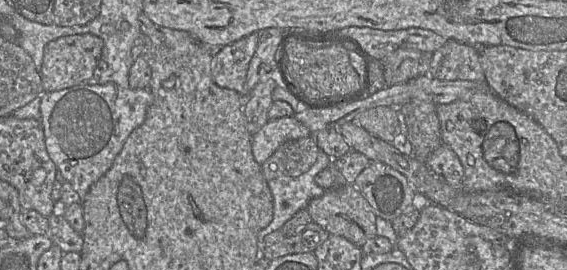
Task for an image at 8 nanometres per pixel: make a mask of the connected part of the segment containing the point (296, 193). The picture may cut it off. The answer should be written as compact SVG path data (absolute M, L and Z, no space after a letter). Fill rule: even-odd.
M319 149L316 162L306 173L296 178L277 178L268 181L273 196L273 219L258 234L260 247L267 235L280 231L299 210L306 209L312 199L325 193L326 190L316 184L315 176L327 168L332 160Z

